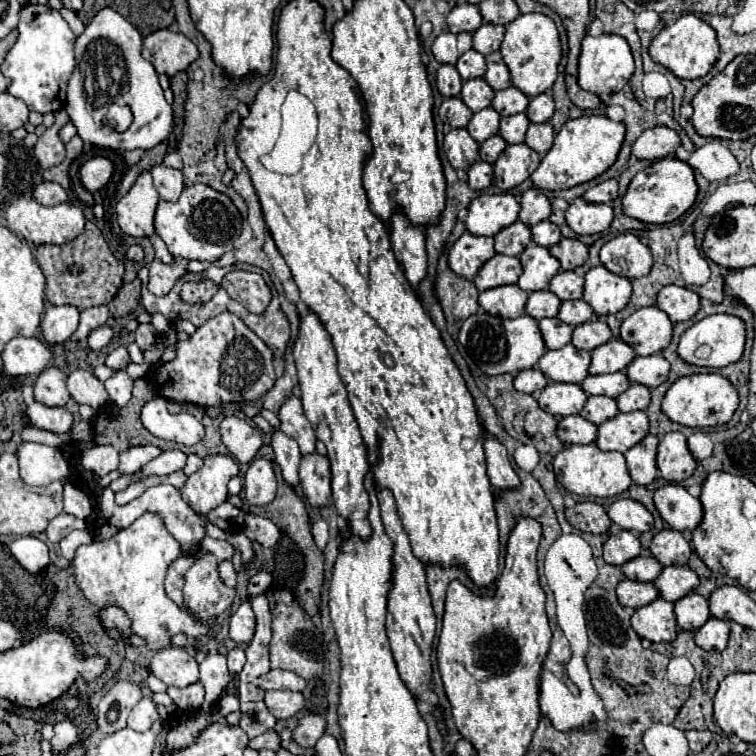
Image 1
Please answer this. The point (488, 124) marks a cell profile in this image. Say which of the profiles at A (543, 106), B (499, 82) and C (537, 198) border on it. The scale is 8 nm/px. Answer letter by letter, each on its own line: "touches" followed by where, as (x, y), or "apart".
A: apart
B: apart
C: apart

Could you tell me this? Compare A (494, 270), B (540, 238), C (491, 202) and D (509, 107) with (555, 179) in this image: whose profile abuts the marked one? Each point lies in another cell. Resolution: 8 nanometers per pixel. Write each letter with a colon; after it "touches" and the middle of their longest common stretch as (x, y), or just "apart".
A: apart
B: apart
C: apart
D: apart

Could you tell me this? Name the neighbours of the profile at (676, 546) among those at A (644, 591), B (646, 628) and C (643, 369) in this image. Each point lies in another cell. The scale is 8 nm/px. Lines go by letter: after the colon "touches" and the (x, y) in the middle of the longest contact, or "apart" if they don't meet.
A: apart
B: apart
C: apart

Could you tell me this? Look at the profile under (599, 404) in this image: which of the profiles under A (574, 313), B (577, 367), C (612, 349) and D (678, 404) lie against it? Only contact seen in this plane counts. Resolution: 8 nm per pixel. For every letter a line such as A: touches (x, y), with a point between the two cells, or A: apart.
A: apart
B: apart
C: apart
D: apart

